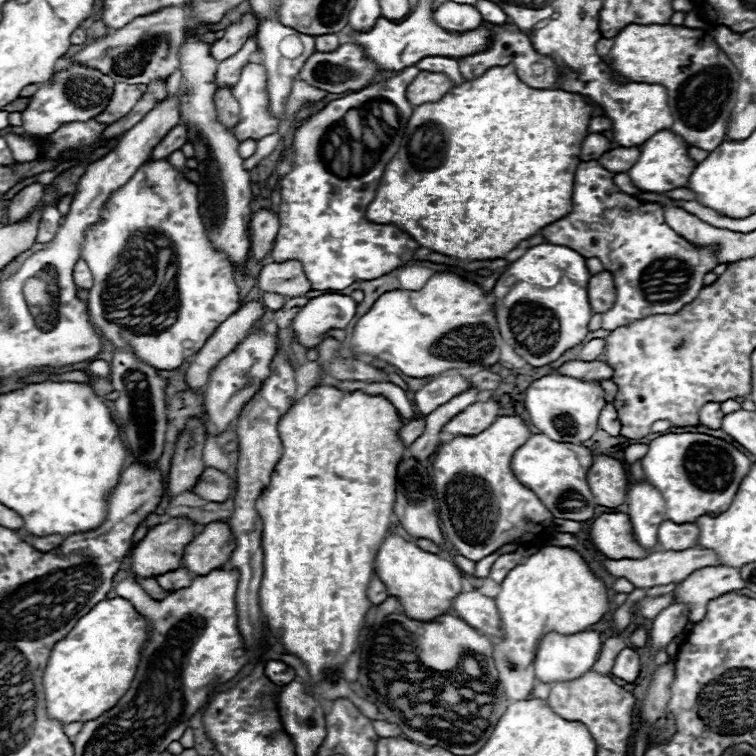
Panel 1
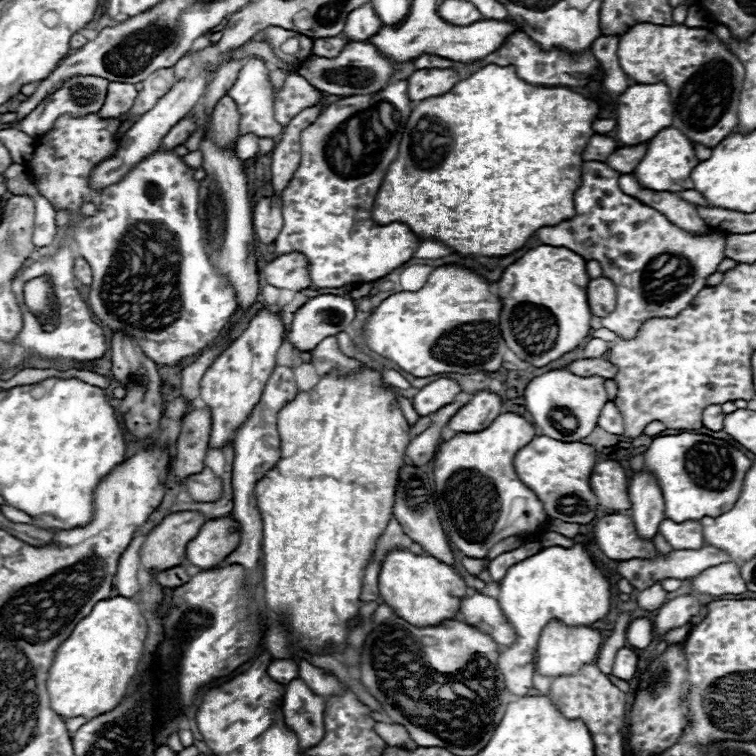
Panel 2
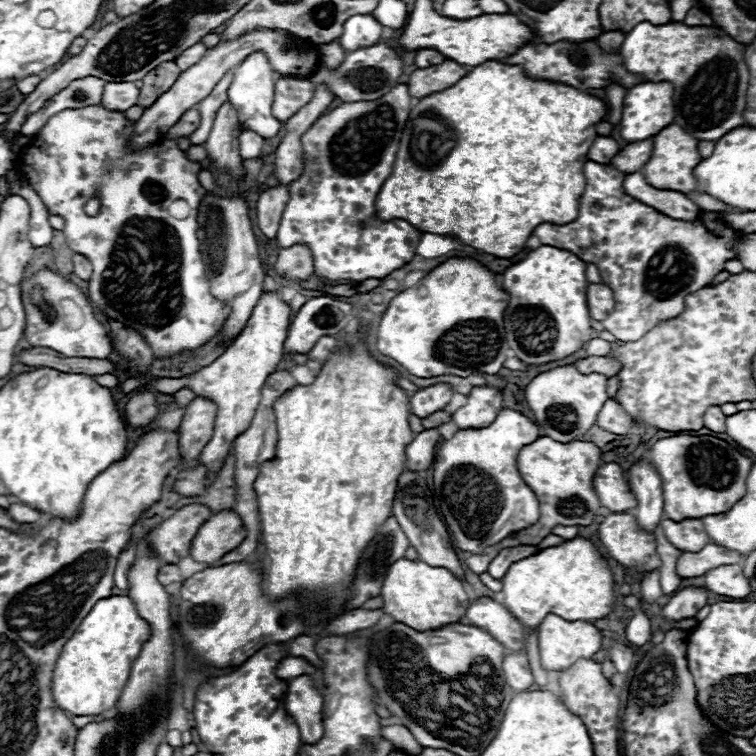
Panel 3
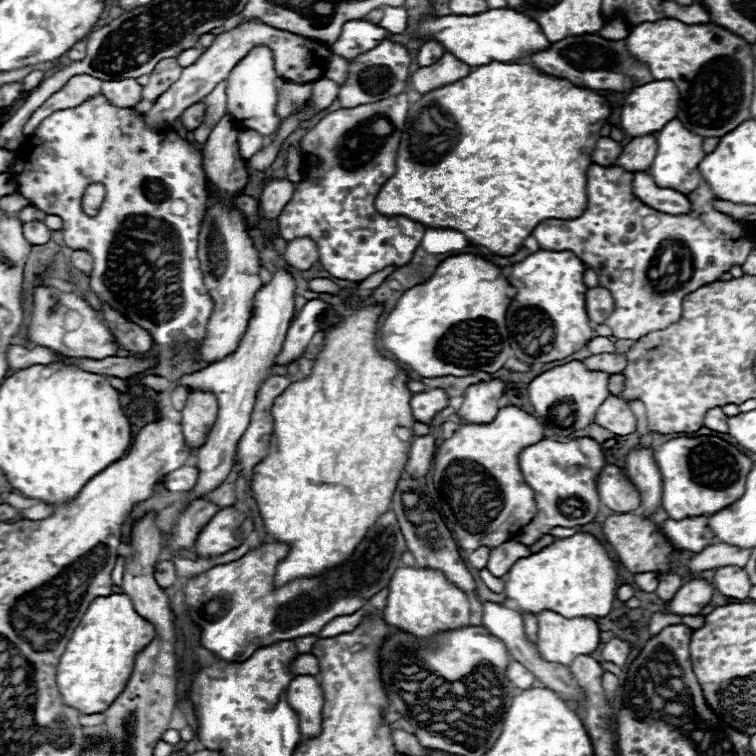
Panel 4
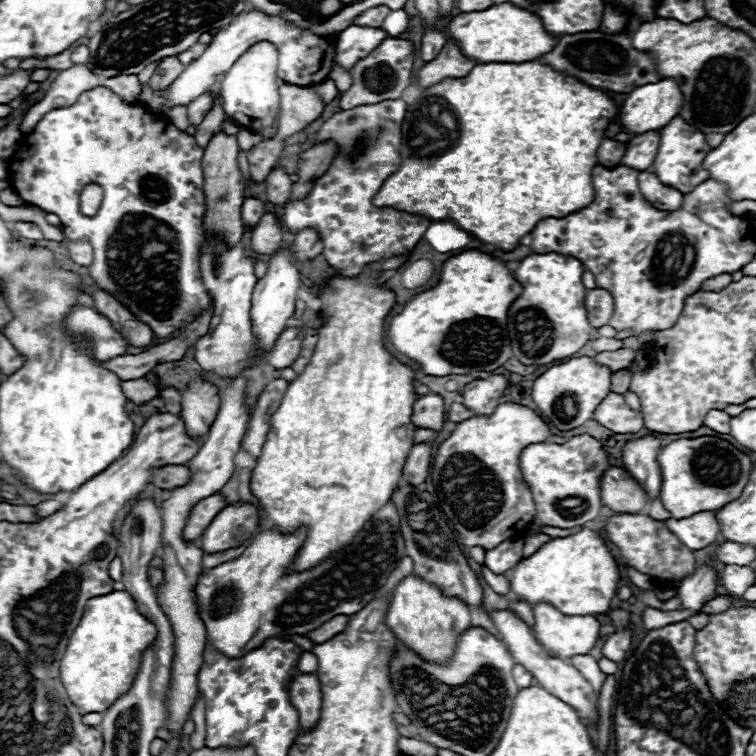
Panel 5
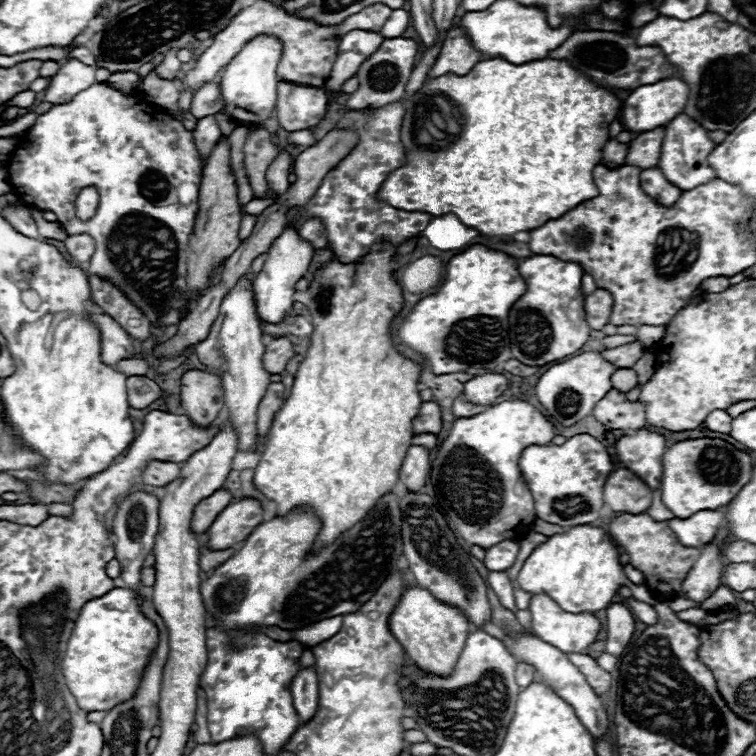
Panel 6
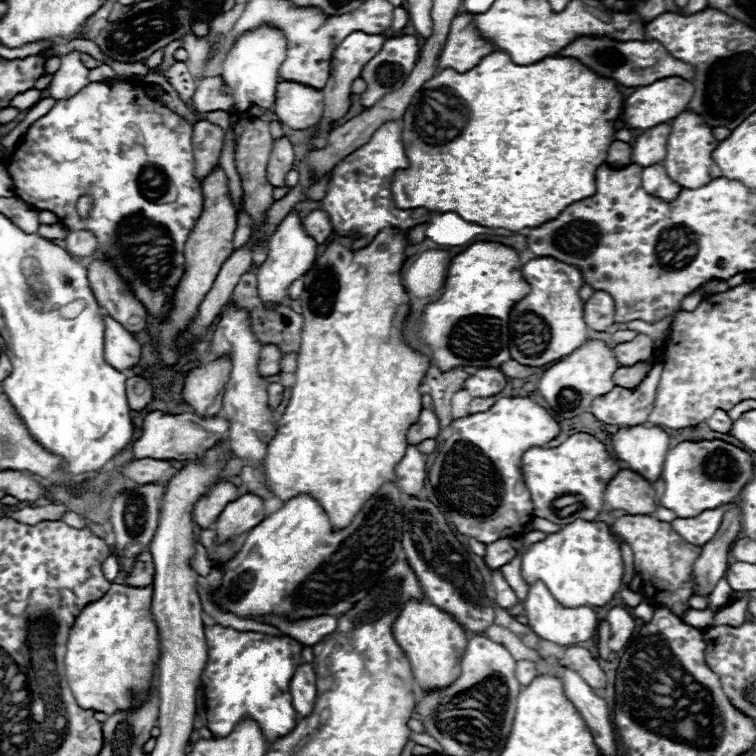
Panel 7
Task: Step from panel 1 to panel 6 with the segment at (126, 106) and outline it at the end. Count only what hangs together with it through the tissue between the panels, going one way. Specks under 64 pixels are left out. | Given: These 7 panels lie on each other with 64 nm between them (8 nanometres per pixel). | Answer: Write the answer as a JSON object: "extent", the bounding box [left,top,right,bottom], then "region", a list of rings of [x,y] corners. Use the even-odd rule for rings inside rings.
{"extent":[106,72,140,94],"region":[[[120,72],[120,74],[112,74],[106,84],[110,84],[112,88],[122,90],[124,94],[130,94],[130,92],[134,92],[138,88],[140,76],[136,72]]]}

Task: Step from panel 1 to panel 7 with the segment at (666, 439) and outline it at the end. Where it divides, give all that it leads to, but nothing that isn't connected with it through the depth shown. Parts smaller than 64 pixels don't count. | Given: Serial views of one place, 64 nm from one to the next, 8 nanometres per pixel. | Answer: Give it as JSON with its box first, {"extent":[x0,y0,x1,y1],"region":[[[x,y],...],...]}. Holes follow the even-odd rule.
{"extent":[660,440,752,518],"region":[[[702,440],[702,442],[680,442],[672,450],[668,450],[662,470],[662,480],[666,484],[664,494],[660,498],[660,504],[672,512],[676,512],[678,518],[692,518],[698,516],[704,510],[714,510],[722,504],[732,502],[742,488],[752,478],[752,458],[748,452],[724,442],[724,440]]]}

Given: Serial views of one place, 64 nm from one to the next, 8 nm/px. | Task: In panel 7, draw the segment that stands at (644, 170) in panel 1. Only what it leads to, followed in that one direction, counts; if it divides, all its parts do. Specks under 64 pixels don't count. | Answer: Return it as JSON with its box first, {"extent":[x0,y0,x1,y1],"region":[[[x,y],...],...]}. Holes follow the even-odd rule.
{"extent":[662,110,722,188],"region":[[[684,110],[670,124],[672,124],[672,132],[670,132],[668,144],[666,144],[668,154],[662,160],[662,166],[666,168],[668,176],[672,180],[676,180],[682,188],[700,188],[700,186],[706,186],[708,182],[720,178],[722,170],[712,160],[712,152],[716,150],[718,140],[714,140],[712,128],[706,124],[706,120],[702,120],[702,116],[698,116],[696,112]]]}

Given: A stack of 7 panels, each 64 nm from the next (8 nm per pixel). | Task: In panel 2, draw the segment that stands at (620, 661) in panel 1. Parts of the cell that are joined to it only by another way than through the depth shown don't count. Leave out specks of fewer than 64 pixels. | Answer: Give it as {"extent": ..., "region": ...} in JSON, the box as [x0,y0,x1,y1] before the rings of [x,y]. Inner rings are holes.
{"extent":[614,648,638,680],"region":[[[620,648],[616,652],[616,658],[614,658],[614,676],[622,678],[622,680],[632,680],[634,674],[636,674],[636,662],[638,662],[638,656],[632,648]]]}

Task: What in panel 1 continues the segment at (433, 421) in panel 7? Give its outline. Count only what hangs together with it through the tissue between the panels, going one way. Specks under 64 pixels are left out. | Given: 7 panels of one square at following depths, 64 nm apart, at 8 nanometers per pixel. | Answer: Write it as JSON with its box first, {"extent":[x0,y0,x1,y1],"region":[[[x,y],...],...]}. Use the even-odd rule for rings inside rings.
{"extent":[414,372,468,416],"region":[[[458,372],[448,376],[436,376],[414,394],[414,404],[420,410],[420,414],[428,416],[438,406],[446,404],[448,400],[462,394],[464,390],[468,390],[468,382]]]}

